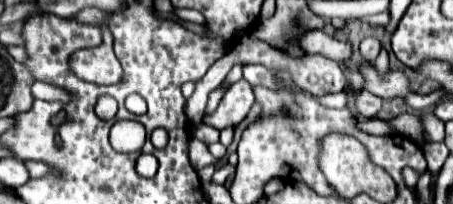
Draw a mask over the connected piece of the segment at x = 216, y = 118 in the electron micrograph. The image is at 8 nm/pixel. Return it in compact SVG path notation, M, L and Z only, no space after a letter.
M240 79L226 92L216 112L208 114L208 126L214 126L218 130L224 130L226 126L234 126L242 122L255 102L255 96L251 85Z

